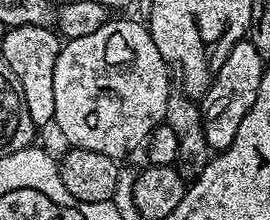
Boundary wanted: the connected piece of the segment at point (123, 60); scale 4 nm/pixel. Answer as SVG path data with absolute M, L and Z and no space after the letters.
M109 18L108 22L102 25L102 29L97 29L95 33L89 33L87 37L67 40L67 42L61 46L60 52L58 53L58 61L54 65L54 127L57 127L57 129L64 134L65 141L72 147L90 149L94 153L102 153L111 159L117 161L123 160L123 155L130 154L139 143L141 146L141 144L147 140L148 135L152 132L152 128L164 122L166 101L170 94L168 74L170 75L170 68L168 64L165 63L162 53L158 53L158 45L154 45L152 35L148 32L148 28L143 22L135 23L132 19Z

